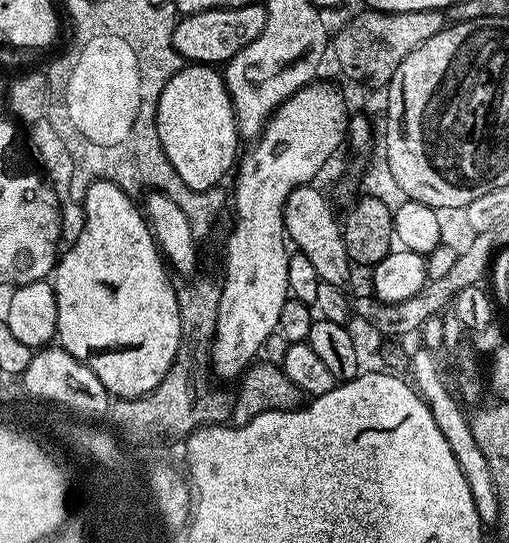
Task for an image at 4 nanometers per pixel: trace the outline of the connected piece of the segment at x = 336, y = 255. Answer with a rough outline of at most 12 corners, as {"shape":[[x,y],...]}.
{"shape":[[303,184],[284,203],[291,247],[343,289],[354,265],[331,202]]}

